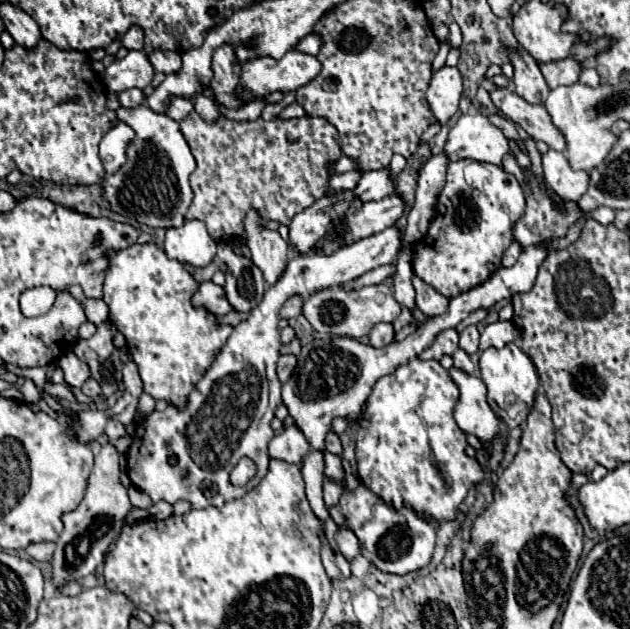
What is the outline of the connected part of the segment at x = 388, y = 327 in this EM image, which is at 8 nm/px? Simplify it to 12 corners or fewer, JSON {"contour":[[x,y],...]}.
{"contour":[[379,323],[369,333],[371,347],[393,343],[393,325]]}

